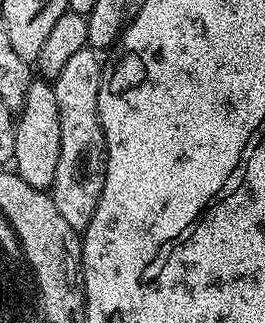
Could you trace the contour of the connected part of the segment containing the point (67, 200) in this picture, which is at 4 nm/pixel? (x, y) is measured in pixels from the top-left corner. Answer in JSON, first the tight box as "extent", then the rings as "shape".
{"extent":[52,49,106,230],"shape":[[[84,49],[68,59],[64,72],[53,79],[56,104],[60,108],[60,164],[56,164],[56,180],[52,197],[60,216],[73,230],[85,230],[96,212],[96,204],[106,183],[106,141],[98,115],[100,84],[104,66],[99,51]]]}

